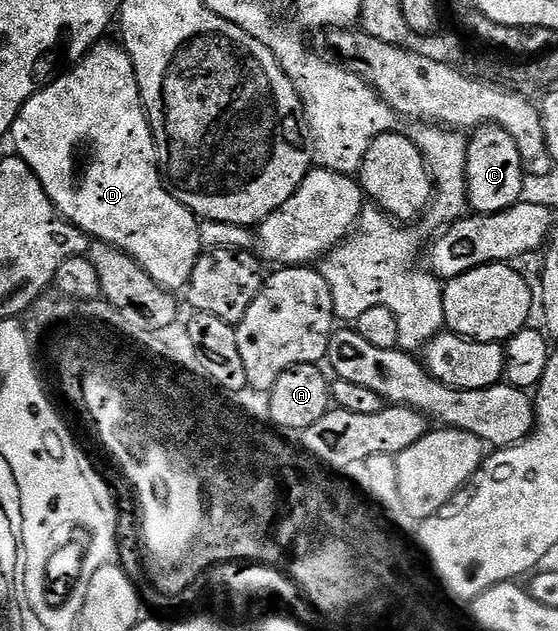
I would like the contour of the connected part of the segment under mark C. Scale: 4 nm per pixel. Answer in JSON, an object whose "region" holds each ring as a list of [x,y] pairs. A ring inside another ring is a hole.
{"region":[[[477,126],[468,138],[464,180],[468,183],[468,205],[478,214],[497,214],[516,205],[523,196],[524,165],[514,136],[501,126]]]}

